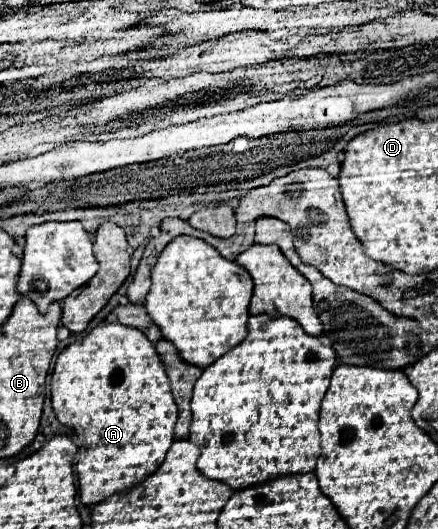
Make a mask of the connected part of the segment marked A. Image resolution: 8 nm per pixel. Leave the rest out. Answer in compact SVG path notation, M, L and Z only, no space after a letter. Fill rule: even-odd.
M101 322L81 342L65 348L51 376L51 404L57 420L77 434L77 476L81 504L95 506L113 494L129 492L137 482L151 476L171 448L177 422L177 404L173 400L165 366L147 340L147 336L123 324Z

